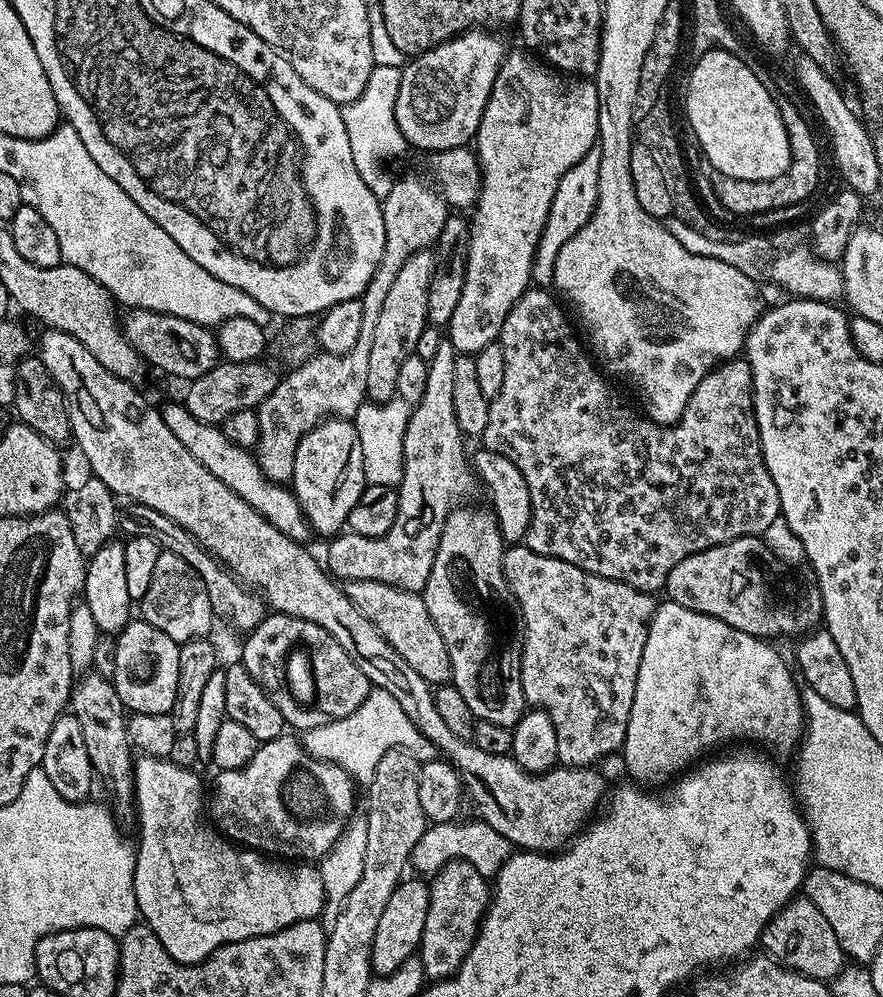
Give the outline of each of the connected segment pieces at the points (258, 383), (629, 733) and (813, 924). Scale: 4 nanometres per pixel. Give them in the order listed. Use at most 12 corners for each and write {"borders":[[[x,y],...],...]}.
{"borders":[[[263,359],[218,362],[187,385],[184,407],[223,425],[259,409],[281,373]],[[657,603],[626,722],[637,785],[806,728],[767,639]],[[803,894],[765,926],[767,955],[815,980],[835,981],[844,951]]]}

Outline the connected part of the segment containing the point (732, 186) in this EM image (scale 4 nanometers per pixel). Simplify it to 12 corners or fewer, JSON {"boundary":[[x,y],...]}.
{"boundary":[[799,106],[789,108],[791,165],[774,179],[713,171],[737,216],[801,205],[820,178],[820,150]]}

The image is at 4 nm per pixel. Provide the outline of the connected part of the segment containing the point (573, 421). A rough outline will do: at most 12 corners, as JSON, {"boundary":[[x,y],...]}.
{"boundary":[[540,286],[483,447],[523,543],[656,594],[781,515],[748,361],[676,424],[620,401]]}

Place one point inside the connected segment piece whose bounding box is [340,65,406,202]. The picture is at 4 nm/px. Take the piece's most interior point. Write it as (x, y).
(374, 136)

